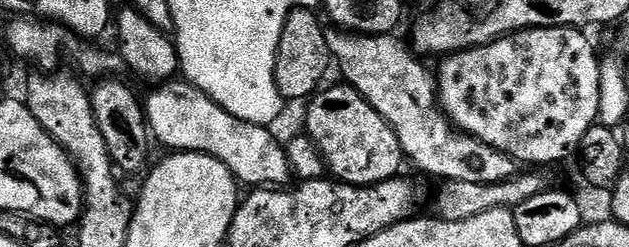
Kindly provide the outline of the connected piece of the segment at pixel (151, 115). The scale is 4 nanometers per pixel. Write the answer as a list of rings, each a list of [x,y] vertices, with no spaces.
[[[171,80],[153,87],[150,95],[145,95],[146,125],[155,143],[158,142],[170,152],[185,152],[191,150],[197,154],[207,154],[220,164],[224,164],[234,173],[234,177],[246,188],[286,188],[291,185],[292,171],[286,155],[286,147],[274,139],[273,129],[257,126],[251,122],[240,120],[229,114],[220,104],[216,104],[203,90],[196,88],[185,80]]]

